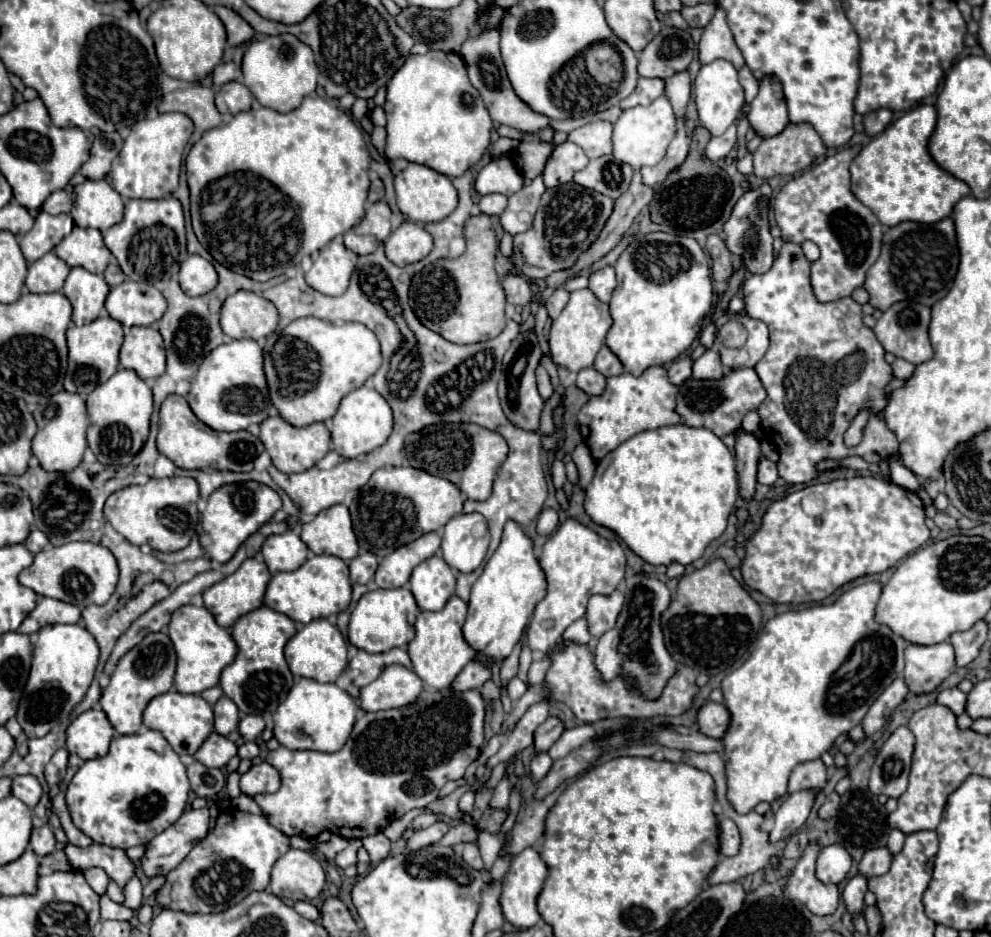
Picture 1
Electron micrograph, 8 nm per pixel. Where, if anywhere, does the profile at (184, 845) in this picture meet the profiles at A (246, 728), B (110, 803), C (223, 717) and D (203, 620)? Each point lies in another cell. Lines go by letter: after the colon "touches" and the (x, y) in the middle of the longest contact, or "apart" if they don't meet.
A: apart
B: touches (169, 826)
C: apart
D: apart

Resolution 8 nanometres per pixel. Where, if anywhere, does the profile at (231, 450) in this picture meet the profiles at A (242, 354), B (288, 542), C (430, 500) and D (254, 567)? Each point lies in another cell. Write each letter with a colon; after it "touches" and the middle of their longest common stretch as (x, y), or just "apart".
A: touches (207, 424)
B: apart
C: apart
D: apart

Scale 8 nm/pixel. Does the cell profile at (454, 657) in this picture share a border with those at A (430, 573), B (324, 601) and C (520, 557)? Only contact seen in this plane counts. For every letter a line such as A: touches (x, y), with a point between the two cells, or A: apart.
A: touches (441, 608)
B: apart
C: touches (463, 633)

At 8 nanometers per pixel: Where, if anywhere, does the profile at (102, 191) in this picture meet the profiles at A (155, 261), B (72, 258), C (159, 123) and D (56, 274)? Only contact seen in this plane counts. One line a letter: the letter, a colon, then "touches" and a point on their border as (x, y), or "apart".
A: touches (118, 221)
B: touches (88, 227)
C: touches (115, 190)
D: apart

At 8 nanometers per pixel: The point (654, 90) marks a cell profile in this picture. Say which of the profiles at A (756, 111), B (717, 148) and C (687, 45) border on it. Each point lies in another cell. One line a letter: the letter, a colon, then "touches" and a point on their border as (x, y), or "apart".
A: apart
B: apart
C: touches (652, 77)

